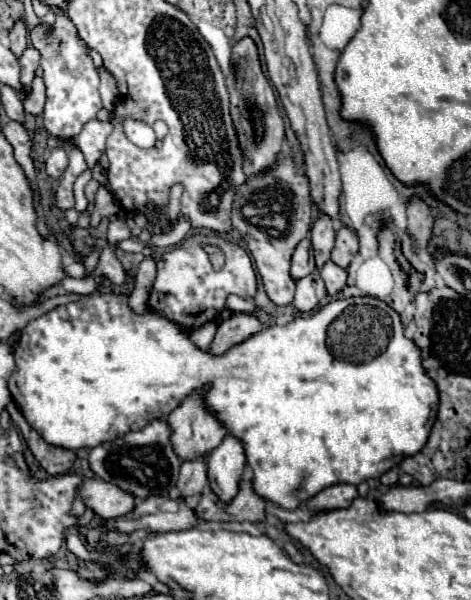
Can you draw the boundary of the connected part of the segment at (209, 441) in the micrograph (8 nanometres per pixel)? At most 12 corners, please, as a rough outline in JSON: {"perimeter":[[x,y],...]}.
{"perimeter":[[208,385],[168,417],[182,461],[208,455],[228,433],[204,403]]}

